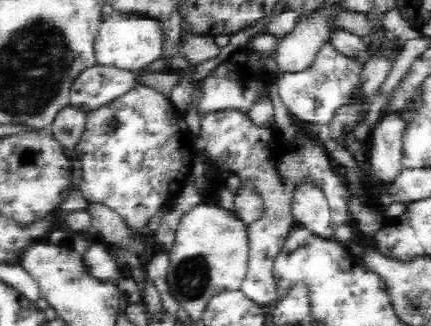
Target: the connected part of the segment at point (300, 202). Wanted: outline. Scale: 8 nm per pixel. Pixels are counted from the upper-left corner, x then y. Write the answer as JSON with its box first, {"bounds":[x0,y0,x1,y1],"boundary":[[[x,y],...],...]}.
{"bounds":[291,184,335,239],"boundary":[[[303,184],[295,191],[291,212],[296,223],[305,226],[313,234],[333,239],[335,224],[326,196],[312,184]]]}

